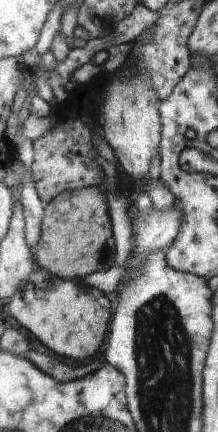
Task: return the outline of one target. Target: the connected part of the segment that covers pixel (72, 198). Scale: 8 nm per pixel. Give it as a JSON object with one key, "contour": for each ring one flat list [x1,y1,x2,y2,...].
{"contour":[[98,186,86,187,81,191,66,191,47,204,43,224,43,239,36,253,38,266,50,269,62,278,78,279,83,282,88,275,108,271,116,264,118,249,114,249,111,215]]}

